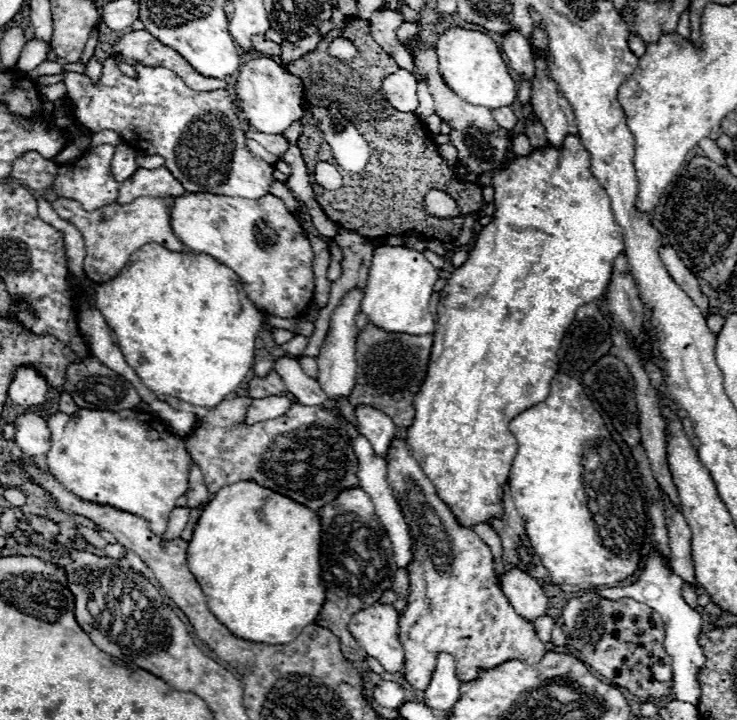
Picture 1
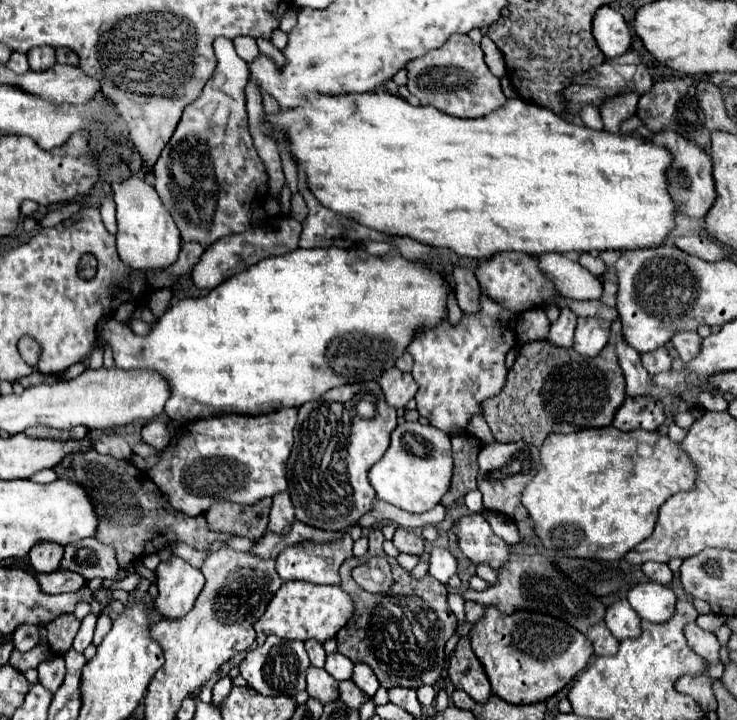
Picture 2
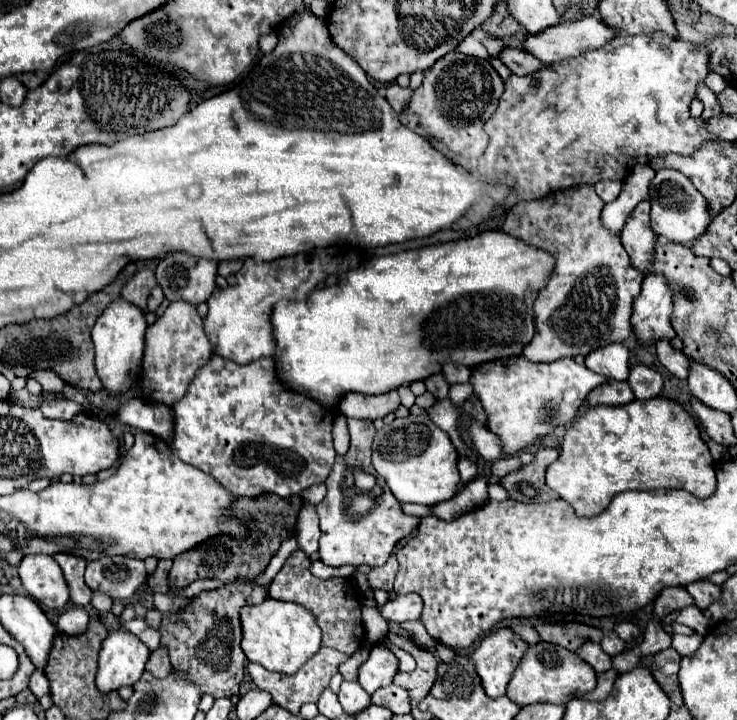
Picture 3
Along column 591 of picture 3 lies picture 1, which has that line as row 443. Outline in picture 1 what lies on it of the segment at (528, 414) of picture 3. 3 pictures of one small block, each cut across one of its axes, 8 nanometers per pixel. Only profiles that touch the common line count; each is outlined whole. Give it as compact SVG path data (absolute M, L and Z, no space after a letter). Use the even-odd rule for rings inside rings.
M358 406L356 418L358 418L360 434L368 438L368 442L374 446L374 452L380 458L386 458L388 448L396 438L396 426L392 418L370 406Z

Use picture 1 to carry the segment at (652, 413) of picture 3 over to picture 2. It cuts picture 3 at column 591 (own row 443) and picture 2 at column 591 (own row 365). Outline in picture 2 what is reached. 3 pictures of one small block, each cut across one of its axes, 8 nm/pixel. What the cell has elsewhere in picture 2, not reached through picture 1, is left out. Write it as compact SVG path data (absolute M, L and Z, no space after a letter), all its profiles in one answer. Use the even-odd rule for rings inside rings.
M608 426L606 430L550 434L540 448L540 460L542 466L538 474L522 492L522 504L536 524L534 532L538 540L546 548L578 558L602 558L610 562L624 558L636 544L652 534L658 508L676 492L692 490L696 480L696 470L680 446L670 442L667 435L648 430L622 434L614 426Z

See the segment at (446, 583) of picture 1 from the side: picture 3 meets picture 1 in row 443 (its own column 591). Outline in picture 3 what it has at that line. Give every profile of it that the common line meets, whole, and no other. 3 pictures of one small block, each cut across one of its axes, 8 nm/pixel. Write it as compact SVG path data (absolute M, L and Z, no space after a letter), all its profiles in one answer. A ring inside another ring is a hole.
M606 382L604 386L594 388L588 394L588 404L590 406L598 406L598 404L606 404L606 406L622 406L634 400L634 394L628 386L628 382Z

